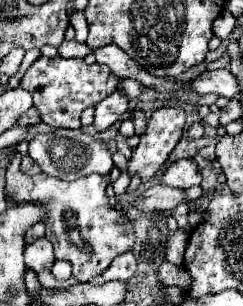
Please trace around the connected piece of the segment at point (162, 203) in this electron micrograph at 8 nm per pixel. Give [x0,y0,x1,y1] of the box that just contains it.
[134,185,188,211]

